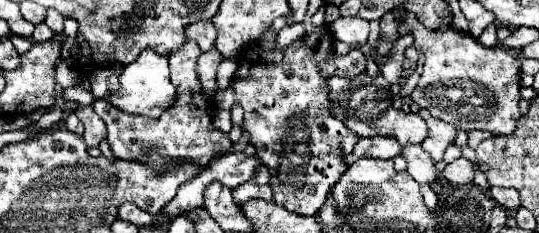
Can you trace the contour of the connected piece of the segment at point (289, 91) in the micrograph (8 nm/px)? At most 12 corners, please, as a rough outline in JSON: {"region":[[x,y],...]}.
{"region":[[268,27],[232,77],[274,203],[316,215],[360,139],[330,77],[366,69],[328,31]]}

